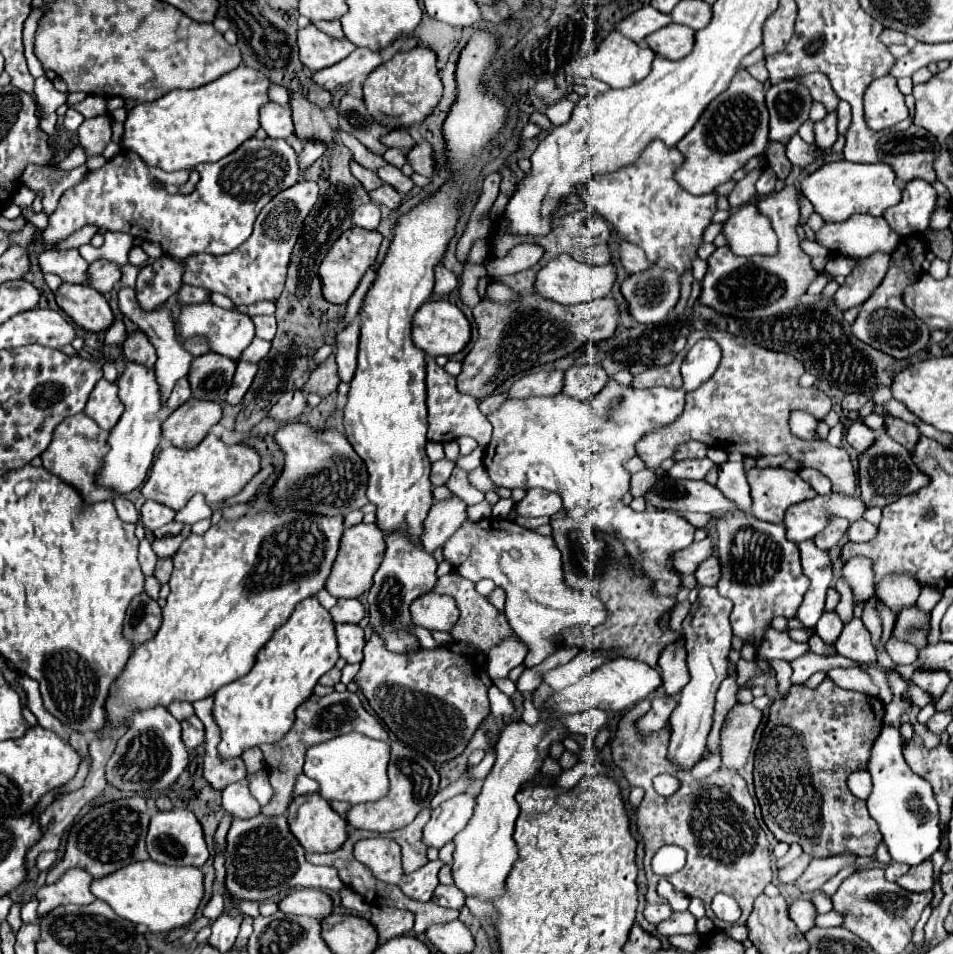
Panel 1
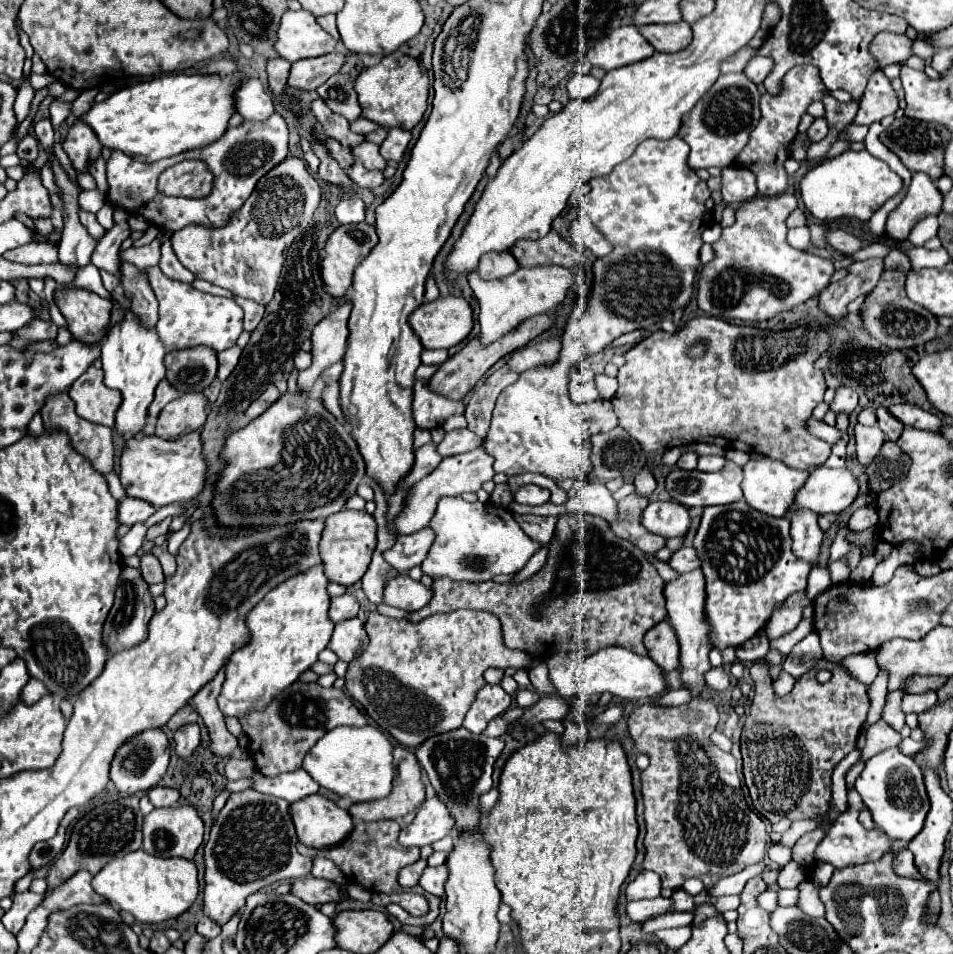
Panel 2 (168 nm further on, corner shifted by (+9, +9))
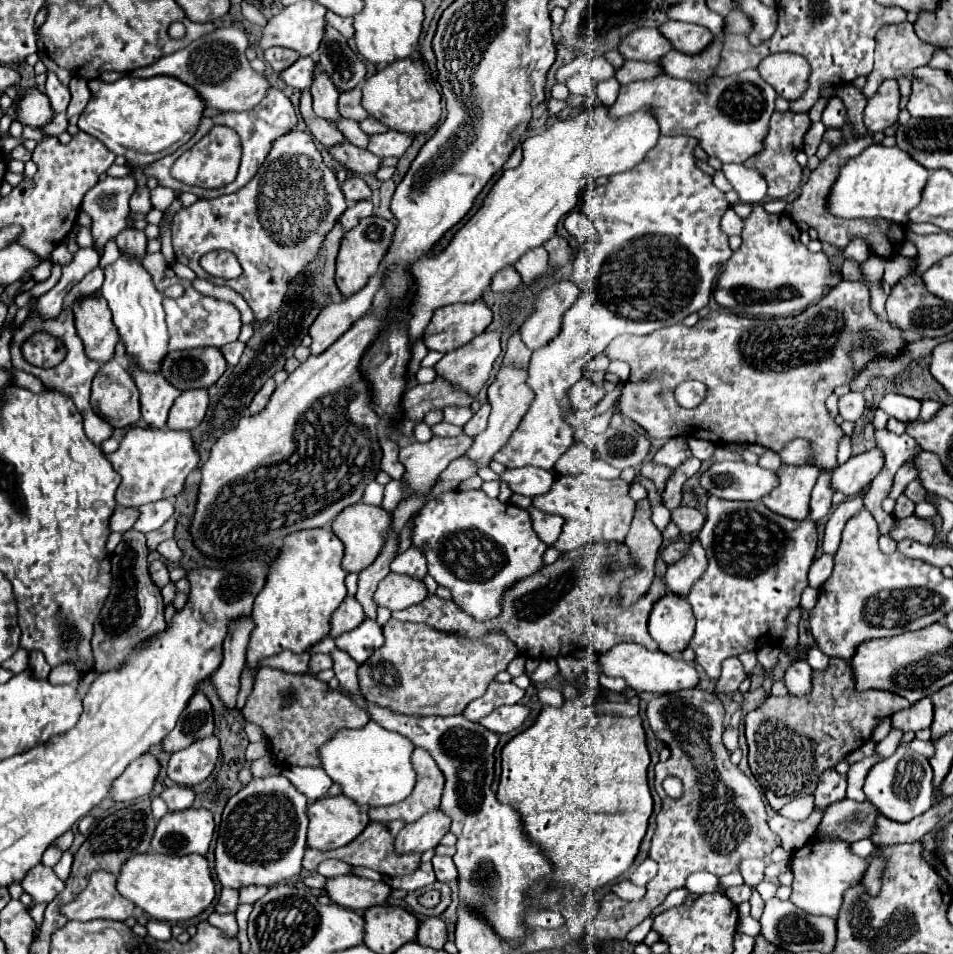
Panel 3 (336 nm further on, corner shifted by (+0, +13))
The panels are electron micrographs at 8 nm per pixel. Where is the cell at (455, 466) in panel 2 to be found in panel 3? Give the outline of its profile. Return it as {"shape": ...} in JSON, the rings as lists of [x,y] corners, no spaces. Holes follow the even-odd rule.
{"shape":[[[501,368],[497,374],[497,380],[489,386],[487,396],[489,396],[489,404],[491,404],[491,414],[487,420],[487,428],[479,436],[475,436],[471,448],[465,452],[465,456],[471,462],[475,462],[477,470],[487,468],[495,460],[495,454],[505,448],[505,444],[509,442],[509,436],[513,434],[513,430],[519,426],[521,418],[525,416],[525,412],[533,400],[533,392],[525,384],[525,380],[527,380],[527,370]]]}

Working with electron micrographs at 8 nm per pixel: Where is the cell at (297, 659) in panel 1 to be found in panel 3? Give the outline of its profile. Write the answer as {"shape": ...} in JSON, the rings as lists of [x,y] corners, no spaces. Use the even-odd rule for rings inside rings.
{"shape":[[[313,528],[285,538],[251,614],[255,628],[249,638],[245,666],[253,674],[259,672],[263,658],[275,656],[283,650],[301,654],[329,636],[331,616],[347,596],[347,574],[341,568],[341,558],[343,544],[331,530]]]}

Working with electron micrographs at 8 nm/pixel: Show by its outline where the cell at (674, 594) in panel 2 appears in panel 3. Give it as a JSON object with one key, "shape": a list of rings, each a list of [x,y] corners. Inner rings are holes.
{"shape":[[[695,538],[691,542],[691,548],[685,556],[685,560],[679,560],[677,564],[671,564],[665,572],[665,582],[669,592],[677,594],[679,598],[687,598],[693,584],[705,574],[707,570],[707,556],[701,548],[699,540]]]}

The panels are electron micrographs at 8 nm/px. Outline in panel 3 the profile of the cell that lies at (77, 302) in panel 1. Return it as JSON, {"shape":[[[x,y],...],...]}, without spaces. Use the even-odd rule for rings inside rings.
{"shape":[[[87,296],[73,304],[75,328],[85,344],[85,354],[97,362],[113,358],[115,344],[119,342],[117,328],[111,320],[111,310],[103,296]]]}

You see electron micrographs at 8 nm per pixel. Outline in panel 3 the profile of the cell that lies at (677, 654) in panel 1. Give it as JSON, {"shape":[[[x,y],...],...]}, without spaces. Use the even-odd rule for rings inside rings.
{"shape":[[[667,594],[663,596],[649,616],[649,634],[659,644],[661,652],[681,654],[693,638],[693,612],[687,600]]]}

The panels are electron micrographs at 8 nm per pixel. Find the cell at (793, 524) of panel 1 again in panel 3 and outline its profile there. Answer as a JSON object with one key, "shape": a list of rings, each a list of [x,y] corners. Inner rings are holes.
{"shape":[[[873,448],[869,452],[851,456],[845,464],[831,472],[831,490],[845,496],[859,496],[871,484],[871,480],[881,470],[881,450]]]}

